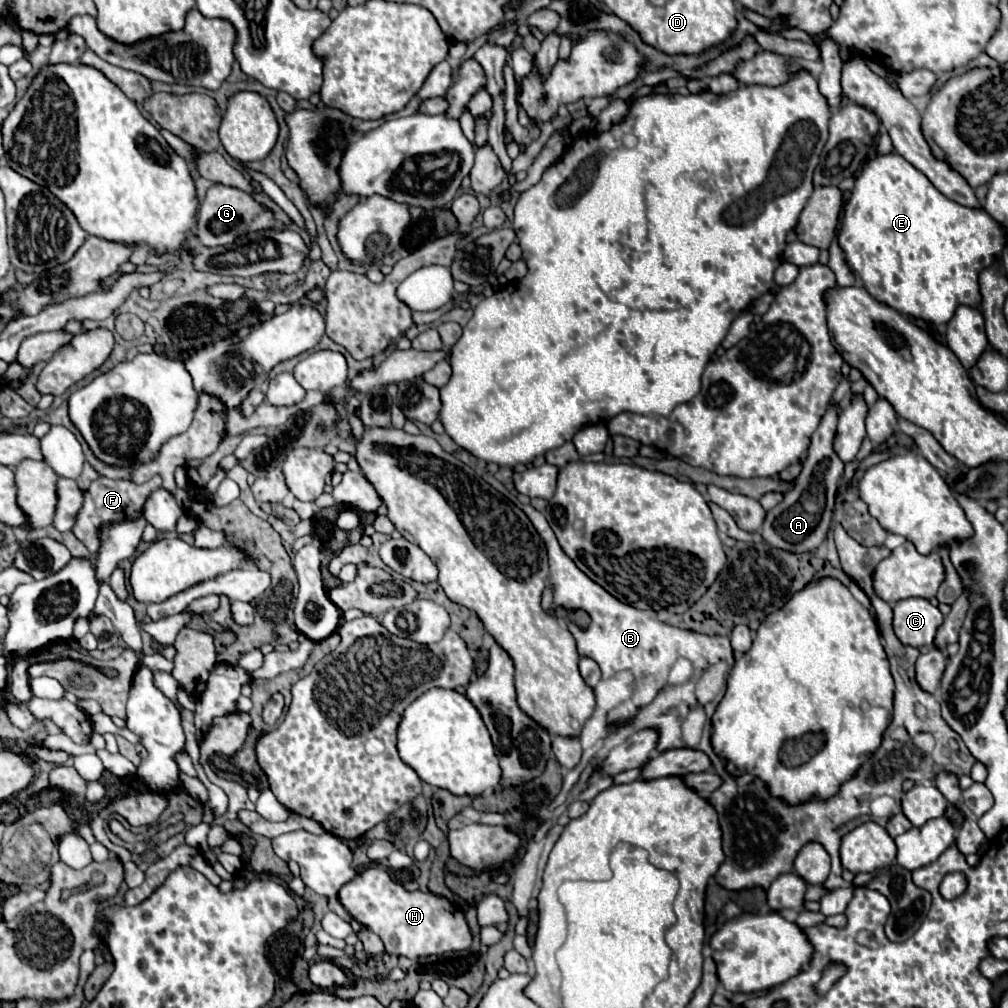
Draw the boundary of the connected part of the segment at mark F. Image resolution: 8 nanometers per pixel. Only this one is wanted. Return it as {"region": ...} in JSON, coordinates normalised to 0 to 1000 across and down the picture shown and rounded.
{"region":[[[159,472],[149,474],[143,480],[133,480],[129,476],[107,476],[107,474],[95,474],[89,484],[83,488],[83,500],[75,512],[75,520],[71,524],[73,532],[89,546],[89,550],[95,554],[97,552],[97,544],[99,544],[99,536],[97,536],[97,528],[99,524],[113,520],[113,518],[123,518],[123,516],[133,516],[141,510],[143,498],[145,494],[157,486],[161,480]]]}

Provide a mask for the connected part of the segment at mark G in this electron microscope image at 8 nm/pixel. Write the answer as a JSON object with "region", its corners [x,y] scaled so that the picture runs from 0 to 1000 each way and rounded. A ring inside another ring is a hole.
{"region":[[[212,183],[204,190],[204,196],[198,204],[194,236],[198,236],[202,244],[222,244],[222,242],[230,242],[234,236],[238,236],[246,230],[270,228],[270,226],[274,226],[274,218],[272,218],[270,210],[264,204],[260,204],[258,200],[254,200],[250,196],[250,192],[230,187],[230,185]]]}

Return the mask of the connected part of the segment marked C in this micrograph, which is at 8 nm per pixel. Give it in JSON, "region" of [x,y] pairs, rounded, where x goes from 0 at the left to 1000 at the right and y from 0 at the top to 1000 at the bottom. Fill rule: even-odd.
{"region":[[[899,593],[889,597],[885,621],[895,639],[915,643],[925,641],[929,625],[935,619],[935,607],[917,593]]]}

